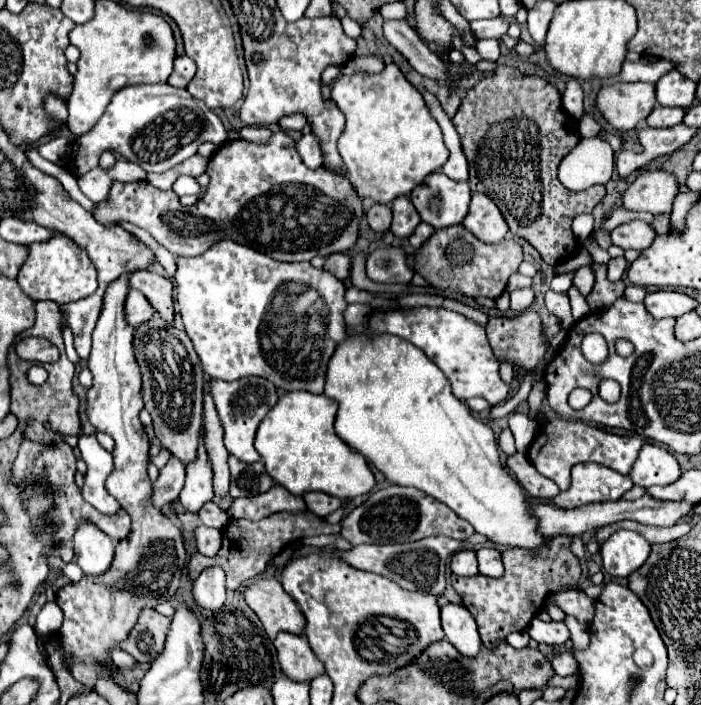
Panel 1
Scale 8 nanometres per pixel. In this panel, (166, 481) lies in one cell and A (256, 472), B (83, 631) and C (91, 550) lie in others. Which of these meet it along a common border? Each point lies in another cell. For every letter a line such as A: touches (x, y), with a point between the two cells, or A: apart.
A: apart
B: touches (152, 498)
C: apart

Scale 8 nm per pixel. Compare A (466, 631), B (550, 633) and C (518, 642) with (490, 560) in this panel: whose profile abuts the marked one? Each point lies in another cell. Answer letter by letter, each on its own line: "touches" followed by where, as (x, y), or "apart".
A: apart
B: apart
C: apart

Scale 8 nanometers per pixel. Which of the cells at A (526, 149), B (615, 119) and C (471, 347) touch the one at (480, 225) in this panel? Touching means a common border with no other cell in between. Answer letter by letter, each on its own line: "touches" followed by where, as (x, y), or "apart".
A: touches (496, 207)
B: apart
C: apart

